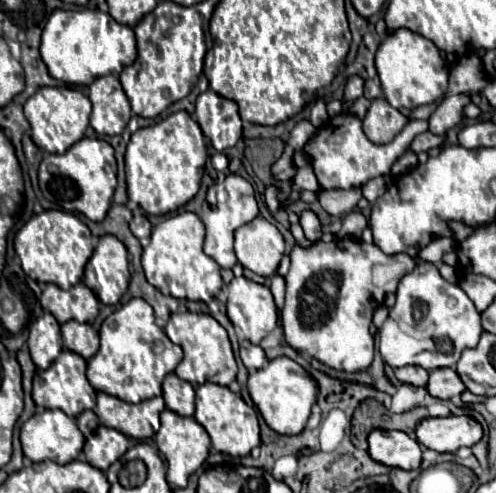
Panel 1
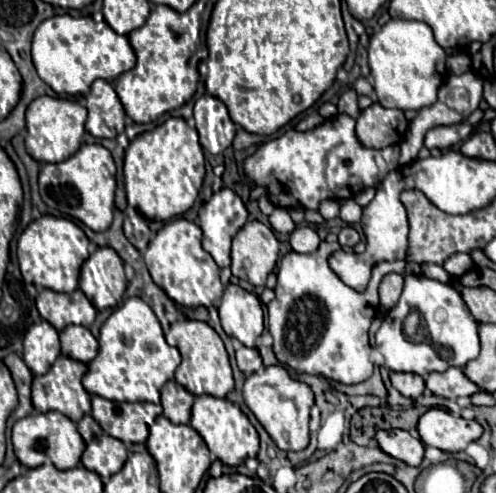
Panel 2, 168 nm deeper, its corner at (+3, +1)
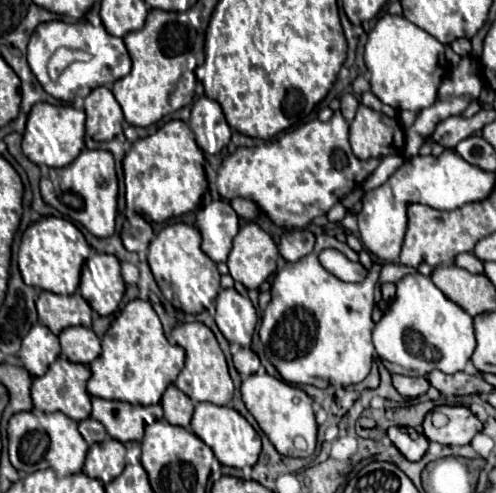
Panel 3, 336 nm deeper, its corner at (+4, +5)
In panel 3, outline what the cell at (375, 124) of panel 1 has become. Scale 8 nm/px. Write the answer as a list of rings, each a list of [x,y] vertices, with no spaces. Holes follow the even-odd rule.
[[[360,105],[350,123],[350,145],[360,159],[400,155],[404,147],[404,129],[398,119]]]

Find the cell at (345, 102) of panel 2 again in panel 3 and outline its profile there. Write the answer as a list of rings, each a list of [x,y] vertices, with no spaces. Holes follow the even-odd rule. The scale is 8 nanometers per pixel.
[[[346,93],[346,95],[342,95],[342,99],[340,99],[340,105],[342,105],[342,115],[344,115],[344,119],[350,123],[352,121],[352,117],[356,115],[356,109],[358,109],[358,99],[354,97],[354,95],[350,95],[350,93]]]

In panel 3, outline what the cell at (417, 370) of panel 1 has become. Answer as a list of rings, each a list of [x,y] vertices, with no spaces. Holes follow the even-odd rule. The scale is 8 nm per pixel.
[[[392,375],[394,387],[396,391],[404,397],[404,399],[416,399],[420,395],[426,393],[426,389],[430,387],[426,377],[406,377],[406,375]]]

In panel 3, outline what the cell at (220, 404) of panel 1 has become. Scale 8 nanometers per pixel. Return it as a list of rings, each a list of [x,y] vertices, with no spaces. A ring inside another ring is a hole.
[[[198,403],[194,409],[194,415],[192,415],[190,429],[214,451],[216,459],[222,465],[242,469],[242,467],[254,465],[258,461],[260,437],[256,437],[254,427],[234,407],[224,407],[224,405],[214,405],[214,403]]]

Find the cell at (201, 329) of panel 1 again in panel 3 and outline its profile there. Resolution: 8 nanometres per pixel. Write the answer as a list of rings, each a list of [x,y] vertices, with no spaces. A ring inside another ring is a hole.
[[[182,323],[172,329],[168,340],[172,345],[180,345],[186,351],[186,363],[176,379],[176,387],[184,391],[194,403],[208,401],[214,405],[228,405],[234,393],[234,383],[230,379],[226,357],[214,333],[204,323]]]

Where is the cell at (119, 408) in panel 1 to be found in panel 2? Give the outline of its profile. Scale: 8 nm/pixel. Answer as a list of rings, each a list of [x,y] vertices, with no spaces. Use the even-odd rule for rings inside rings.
[[[91,397],[93,419],[101,429],[123,443],[145,443],[149,427],[162,414],[161,405],[153,403],[115,403],[103,397]]]

